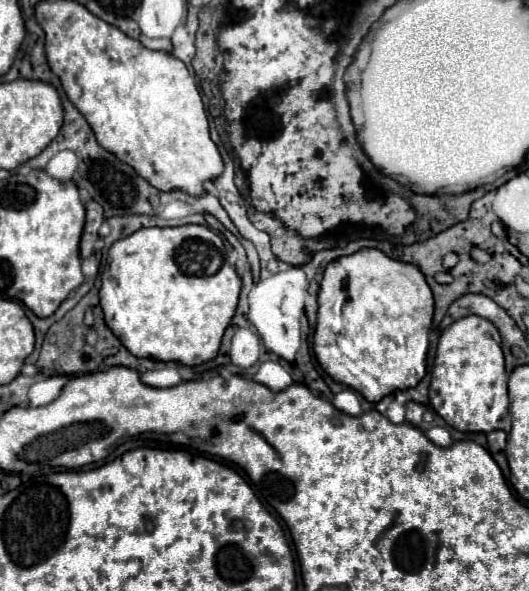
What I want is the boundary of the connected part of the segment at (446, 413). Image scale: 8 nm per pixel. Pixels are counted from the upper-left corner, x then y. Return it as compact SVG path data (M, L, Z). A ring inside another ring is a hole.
M463 316L443 330L437 346L437 358L431 372L429 386L429 404L431 408L459 432L493 432L493 430L511 430L511 422L505 422L509 416L509 398L507 398L507 378L501 346L493 340L491 334L497 334L495 326L481 316Z

